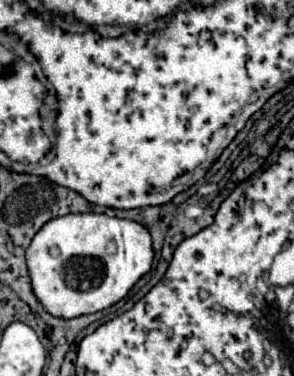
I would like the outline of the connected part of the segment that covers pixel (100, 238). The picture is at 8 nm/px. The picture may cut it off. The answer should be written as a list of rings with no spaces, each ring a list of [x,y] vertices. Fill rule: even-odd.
[[[70,213],[50,219],[26,249],[34,295],[50,315],[62,319],[96,313],[118,303],[150,271],[152,259],[152,239],[140,223],[100,213]]]

